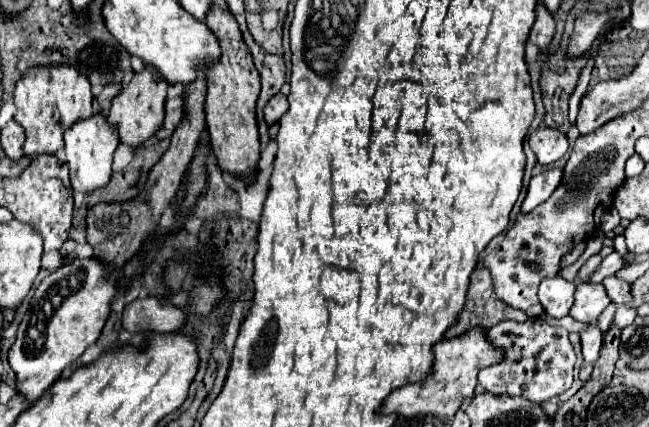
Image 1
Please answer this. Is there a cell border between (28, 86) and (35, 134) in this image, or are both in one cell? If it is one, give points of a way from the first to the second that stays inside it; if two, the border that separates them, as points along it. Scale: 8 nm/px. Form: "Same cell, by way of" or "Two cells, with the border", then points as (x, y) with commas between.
Same cell, by way of (31, 96)

